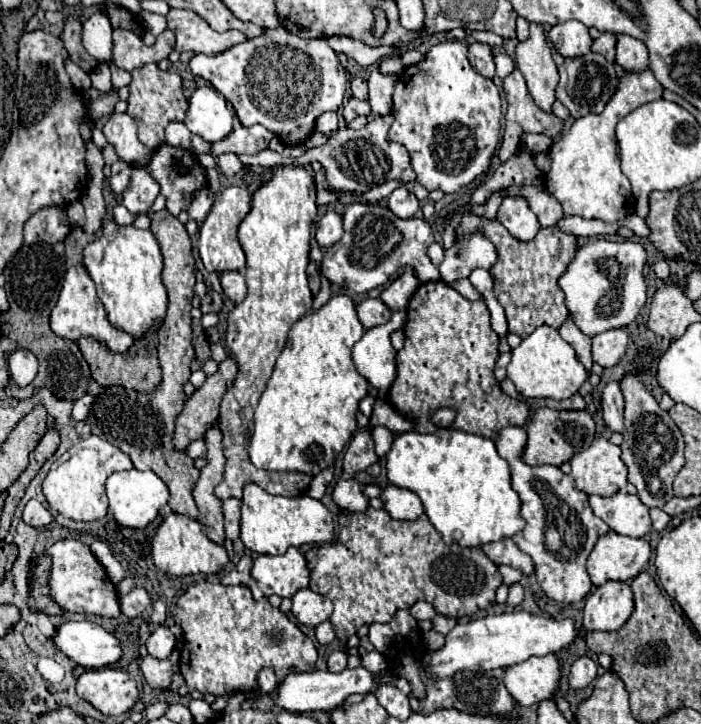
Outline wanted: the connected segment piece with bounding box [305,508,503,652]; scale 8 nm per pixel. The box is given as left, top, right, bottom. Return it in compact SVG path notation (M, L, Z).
M367 508L365 512L347 512L339 514L337 538L333 542L313 546L305 554L311 568L311 590L317 594L325 594L331 598L335 610L329 622L335 628L339 648L347 652L347 640L357 632L363 624L373 622L389 622L397 610L407 610L415 602L425 600L435 606L437 614L447 618L463 618L473 616L479 610L487 610L495 602L495 592L501 586L501 576L497 566L481 552L471 548L461 548L457 544L447 546L441 534L431 526L425 514L415 520L393 520L385 510Z

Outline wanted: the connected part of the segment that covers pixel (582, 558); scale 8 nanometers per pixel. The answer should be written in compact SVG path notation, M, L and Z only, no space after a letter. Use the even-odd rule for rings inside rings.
M503 428L501 434L499 434L499 440L497 440L497 452L509 462L511 466L511 484L513 484L513 490L519 494L521 498L521 518L525 520L525 528L521 532L517 532L513 536L515 544L519 546L521 552L529 554L535 562L535 576L537 576L537 582L541 586L541 590L545 592L547 598L551 598L553 602L581 602L593 588L591 580L589 580L589 574L585 570L585 562L587 562L587 556L591 554L595 542L599 536L607 534L609 532L609 526L597 518L589 506L589 496L581 490L575 490L573 488L573 478L569 474L563 474L557 466L527 466L523 462L523 450L525 450L525 442L527 442L527 432L525 428ZM549 516L553 516L553 526L559 528L559 526L565 526L565 548L563 552L549 552L547 546L545 546L545 532L547 532L547 526L549 526Z

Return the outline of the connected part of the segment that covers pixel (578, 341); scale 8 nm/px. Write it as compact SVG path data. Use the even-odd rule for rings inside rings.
M571 318L565 320L565 324L559 328L559 332L561 332L561 336L575 348L575 352L577 352L579 360L583 362L583 366L585 366L587 370L591 370L591 364L593 364L593 360L591 360L591 338L587 338L587 336L575 326L575 322L571 322Z

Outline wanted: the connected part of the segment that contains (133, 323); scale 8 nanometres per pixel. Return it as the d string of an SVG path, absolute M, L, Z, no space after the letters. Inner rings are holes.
M113 220L105 222L101 228L101 240L89 242L83 250L83 266L97 286L97 296L103 302L107 320L115 328L133 338L141 338L157 318L165 318L167 290L161 280L163 256L151 230L117 226Z

